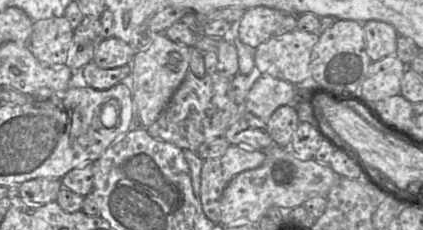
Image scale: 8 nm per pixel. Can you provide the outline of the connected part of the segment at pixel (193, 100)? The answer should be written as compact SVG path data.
M188 70L182 83L161 112L158 119L146 128L147 133L181 148L197 152L199 146L207 140L222 137L228 127L240 116L241 107L228 96L231 77L215 72L197 78Z

